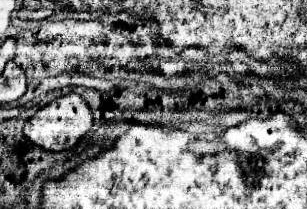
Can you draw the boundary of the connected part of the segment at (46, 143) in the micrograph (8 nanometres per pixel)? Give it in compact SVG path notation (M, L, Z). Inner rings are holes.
M68 92L66 96L60 96L60 98L52 100L44 108L40 108L32 118L28 118L24 122L24 136L32 144L36 144L44 150L60 152L60 150L72 148L90 130L92 120L94 120L94 116L92 116L88 104L76 92Z

